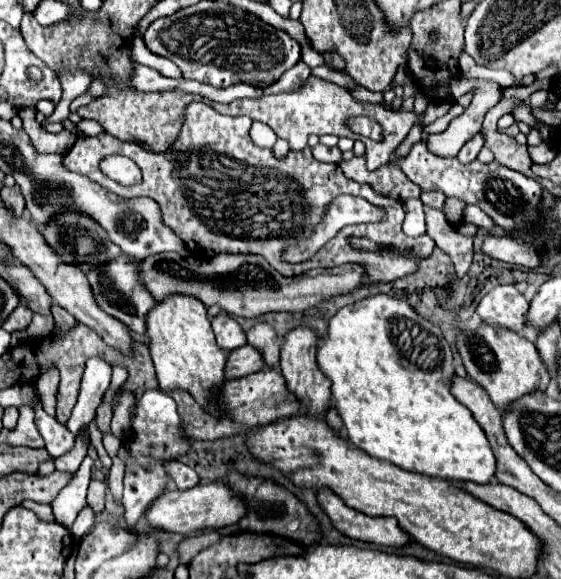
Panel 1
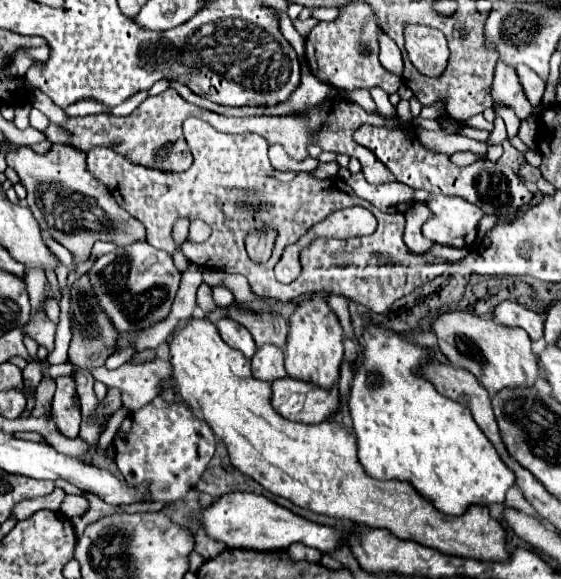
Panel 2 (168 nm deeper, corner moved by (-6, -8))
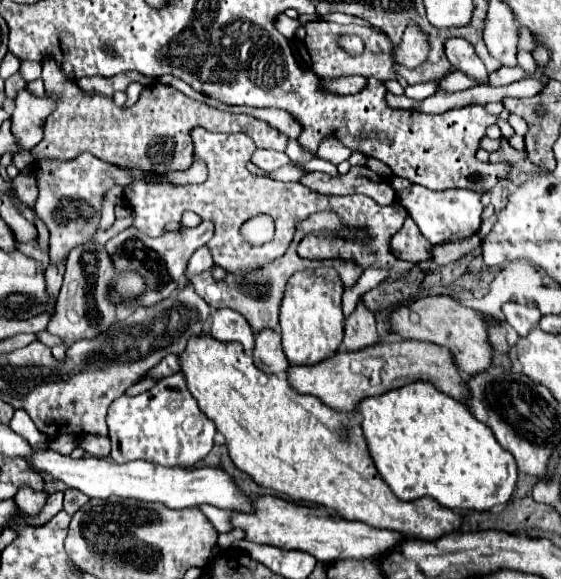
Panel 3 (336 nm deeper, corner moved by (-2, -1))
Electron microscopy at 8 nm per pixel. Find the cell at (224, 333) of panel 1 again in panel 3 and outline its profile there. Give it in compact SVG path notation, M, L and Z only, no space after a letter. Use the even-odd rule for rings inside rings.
M217 309L211 313L211 335L219 341L239 341L245 353L253 351L253 331L245 317L233 309Z

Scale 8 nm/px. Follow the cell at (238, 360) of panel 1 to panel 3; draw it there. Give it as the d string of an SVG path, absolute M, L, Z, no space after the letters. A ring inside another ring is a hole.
M267 329L255 335L255 349L253 349L253 359L257 369L275 375L281 371L287 371L289 361L281 349L281 335L275 329Z

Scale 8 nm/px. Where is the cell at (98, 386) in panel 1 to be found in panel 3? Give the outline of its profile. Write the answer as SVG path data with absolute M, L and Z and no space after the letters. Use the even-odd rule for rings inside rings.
M207 247L197 249L197 253L193 253L193 257L189 259L189 265L187 265L187 273L185 273L183 285L189 285L189 281L191 281L193 275L199 275L201 271L207 271L211 265L213 265L213 259L209 257L209 249L207 249Z

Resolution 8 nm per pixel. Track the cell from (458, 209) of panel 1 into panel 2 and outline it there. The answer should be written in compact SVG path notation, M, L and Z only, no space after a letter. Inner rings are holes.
M429 194L425 204L431 210L431 218L423 224L423 236L437 242L437 244L443 244L443 246L453 246L453 248L471 248L475 238L477 238L477 226L479 226L479 220L483 216L481 208L477 204L471 204L463 198L455 198L455 196L445 196L445 194ZM469 232L473 232L473 242L455 242L457 238L465 238Z

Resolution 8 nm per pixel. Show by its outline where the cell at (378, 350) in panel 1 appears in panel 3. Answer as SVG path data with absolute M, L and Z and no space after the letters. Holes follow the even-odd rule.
M415 381L379 397L365 397L357 407L363 417L361 427L375 469L397 499L413 501L419 497L433 497L439 505L457 511L487 511L509 501L517 481L517 465L513 455L497 445L491 429L481 425L481 421L477 421L463 403L443 395L429 381Z

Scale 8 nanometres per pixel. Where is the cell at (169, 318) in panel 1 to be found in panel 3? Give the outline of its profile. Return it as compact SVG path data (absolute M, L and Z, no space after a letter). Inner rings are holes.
M195 335L187 341L187 347L179 357L181 373L185 375L189 393L197 399L199 409L215 423L217 431L225 437L225 447L231 461L245 471L255 483L289 495L293 501L309 501L341 513L345 519L363 521L377 529L397 531L403 537L415 537L435 541L445 533L453 533L461 527L463 517L453 509L419 497L417 501L399 501L389 493L389 487L377 477L373 461L363 453L361 427L349 427L349 417L343 411L333 411L317 397L295 393L283 375L265 375L253 365L253 357L243 351L241 343L221 343L211 335Z

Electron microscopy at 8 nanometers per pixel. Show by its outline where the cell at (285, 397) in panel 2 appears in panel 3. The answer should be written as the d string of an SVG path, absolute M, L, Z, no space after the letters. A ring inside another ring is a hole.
M383 341L358 351L338 352L323 363L311 367L289 367L287 381L301 395L313 395L335 411L353 411L357 403L371 395L403 387L413 381L429 381L441 393L465 403L469 399L467 381L461 377L459 367L447 347L423 341Z

